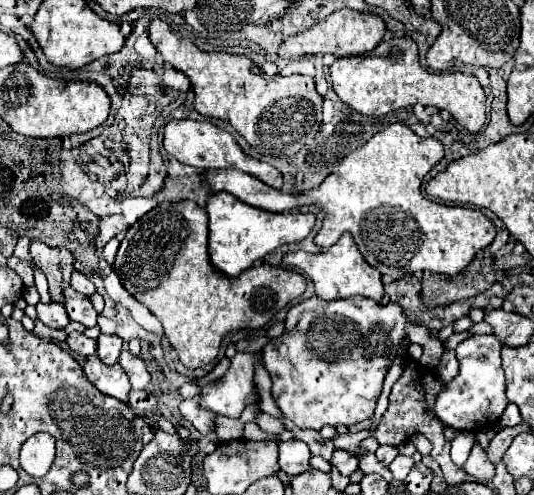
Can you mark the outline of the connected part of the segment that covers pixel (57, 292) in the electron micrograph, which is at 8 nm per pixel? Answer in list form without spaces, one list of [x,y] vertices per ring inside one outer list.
[[[37,239],[31,241],[31,255],[35,265],[39,265],[47,275],[51,299],[61,303],[63,289],[67,287],[67,279],[69,279],[67,273],[73,271],[73,263],[75,263],[73,255],[67,249],[51,249]]]

